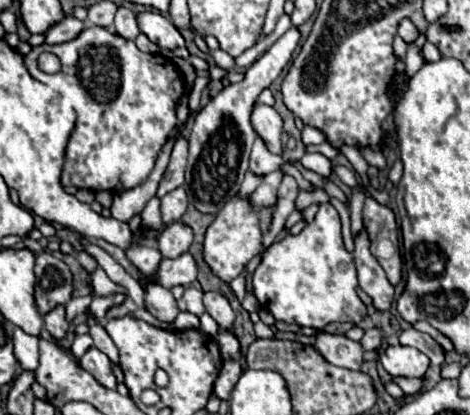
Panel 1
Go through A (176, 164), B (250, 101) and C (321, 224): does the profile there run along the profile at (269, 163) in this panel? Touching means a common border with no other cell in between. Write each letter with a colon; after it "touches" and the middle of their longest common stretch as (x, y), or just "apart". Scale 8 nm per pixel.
A: apart
B: touches (250, 152)
C: apart

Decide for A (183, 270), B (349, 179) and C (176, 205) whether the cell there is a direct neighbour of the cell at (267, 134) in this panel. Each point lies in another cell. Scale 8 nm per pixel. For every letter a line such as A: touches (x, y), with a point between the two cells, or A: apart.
A: apart
B: apart
C: apart

